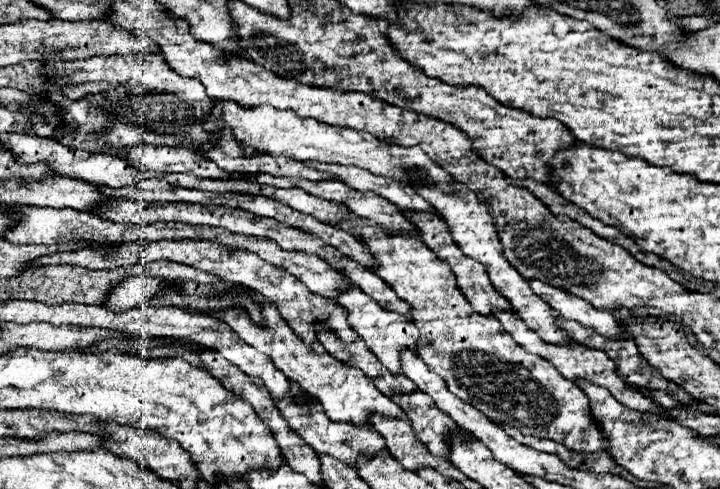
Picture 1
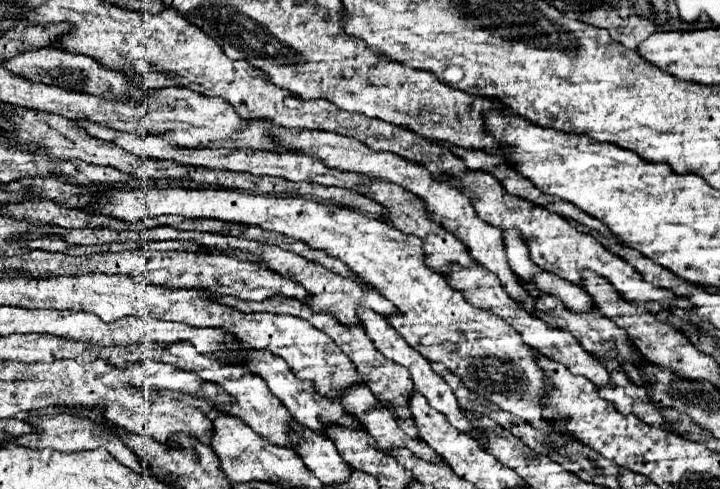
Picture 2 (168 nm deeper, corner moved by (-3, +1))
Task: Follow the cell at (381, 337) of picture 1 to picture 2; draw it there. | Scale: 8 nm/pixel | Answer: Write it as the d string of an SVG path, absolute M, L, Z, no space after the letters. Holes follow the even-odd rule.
M154 227L154 229L146 229L146 231L112 231L112 229L60 229L58 231L68 243L76 243L76 245L92 245L92 243L110 243L110 241L158 241L158 239L182 239L182 241L196 241L198 245L202 247L217 247L217 249L248 249L252 251L254 257L262 259L266 263L266 267L274 273L280 273L284 277L290 277L294 281L298 281L302 287L306 287L306 291L310 291L312 295L312 301L308 303L310 307L314 307L314 311L326 311L330 315L334 315L342 325L346 327L362 327L362 321L358 319L356 315L356 309L358 307L368 307L380 315L384 315L386 319L390 319L392 315L398 313L398 309L394 307L394 303L390 303L386 297L382 297L376 289L368 289L366 285L362 283L356 283L356 281L350 281L346 277L340 277L336 273L332 273L330 269L314 263L314 261L308 261L304 257L298 257L290 251L284 251L276 245L266 245L266 243L258 243L258 241L248 241L244 237L233 237L230 235L222 235L209 232L198 231L178 231L174 227Z

